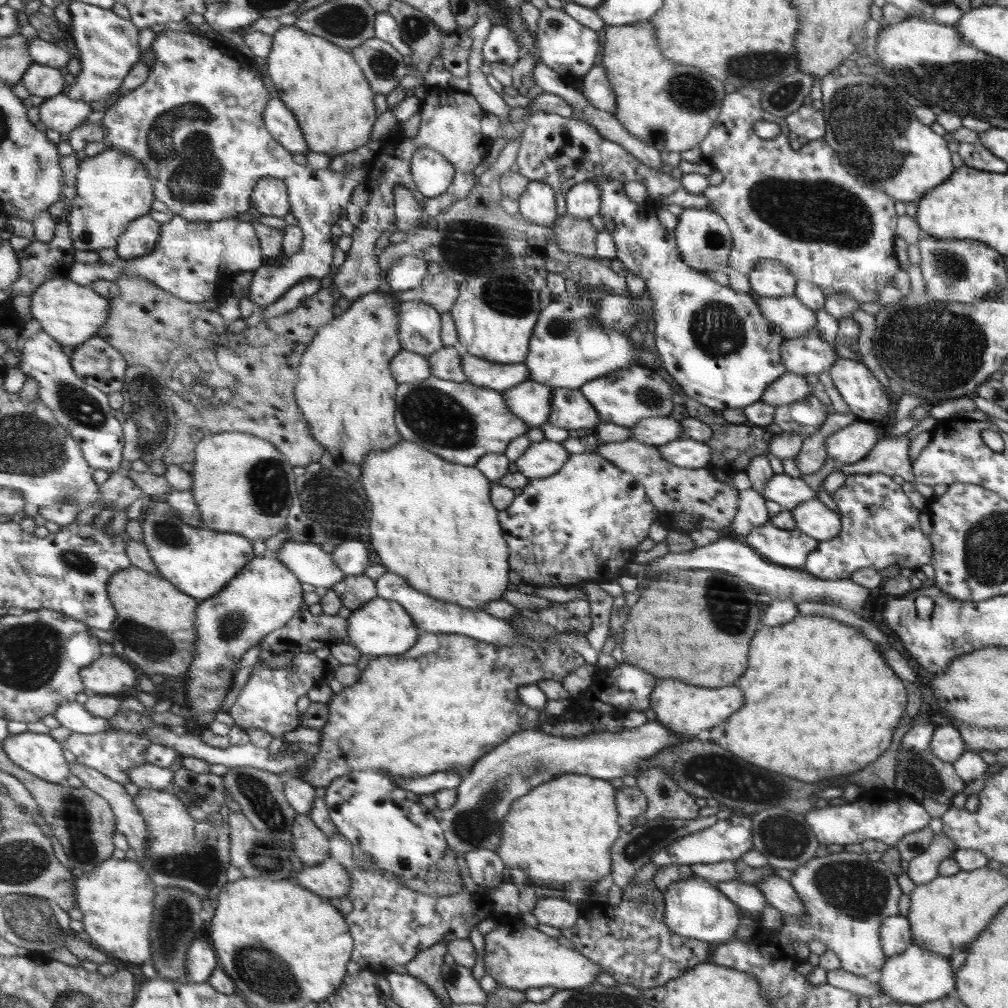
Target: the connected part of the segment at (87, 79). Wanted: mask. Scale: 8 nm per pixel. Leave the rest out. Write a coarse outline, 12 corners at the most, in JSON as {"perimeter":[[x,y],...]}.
{"perimeter":[[69,4],[82,71],[66,95],[108,102],[143,60],[110,5]]}

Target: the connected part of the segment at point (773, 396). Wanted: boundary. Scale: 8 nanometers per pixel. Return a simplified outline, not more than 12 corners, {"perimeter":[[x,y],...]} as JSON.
{"perimeter":[[786,372],[760,401],[777,408],[812,394],[804,375]]}

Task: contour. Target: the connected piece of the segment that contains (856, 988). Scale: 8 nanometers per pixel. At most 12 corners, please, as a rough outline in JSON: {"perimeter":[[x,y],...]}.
{"perimeter":[[840,968],[830,971],[830,986],[871,1002],[890,1002],[880,985]]}

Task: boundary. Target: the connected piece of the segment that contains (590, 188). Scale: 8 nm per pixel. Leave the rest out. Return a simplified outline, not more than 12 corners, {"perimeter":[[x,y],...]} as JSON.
{"perimeter":[[595,182],[575,185],[565,196],[567,214],[590,219],[601,213]]}

